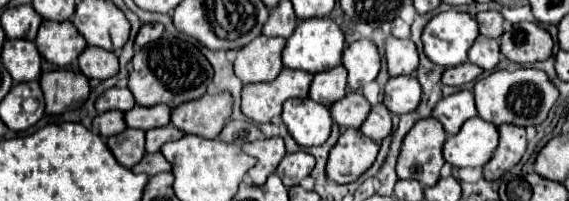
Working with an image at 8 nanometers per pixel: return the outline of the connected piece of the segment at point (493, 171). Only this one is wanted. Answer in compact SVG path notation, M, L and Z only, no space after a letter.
M518 125L498 127L500 141L492 159L484 165L486 179L500 179L510 167L514 167L526 151L526 131Z

